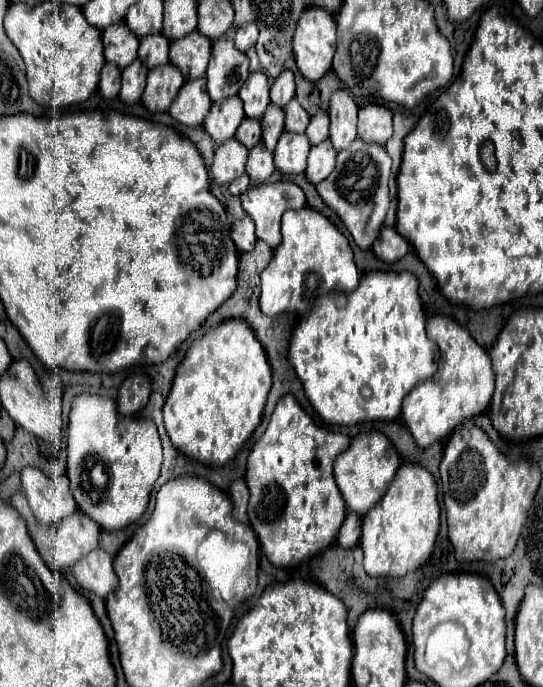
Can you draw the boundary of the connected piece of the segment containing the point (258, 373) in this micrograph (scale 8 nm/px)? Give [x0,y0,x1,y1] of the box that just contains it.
[163,320,271,464]

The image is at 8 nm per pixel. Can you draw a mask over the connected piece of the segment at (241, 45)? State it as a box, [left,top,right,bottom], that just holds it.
[235,22,259,52]

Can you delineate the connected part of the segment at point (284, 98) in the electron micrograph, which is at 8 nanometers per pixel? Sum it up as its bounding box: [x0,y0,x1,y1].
[271,70,295,106]

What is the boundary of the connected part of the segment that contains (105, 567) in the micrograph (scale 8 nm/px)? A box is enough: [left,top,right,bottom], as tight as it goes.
[73,548,117,598]

